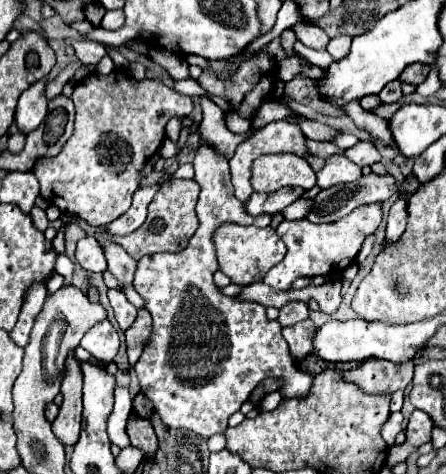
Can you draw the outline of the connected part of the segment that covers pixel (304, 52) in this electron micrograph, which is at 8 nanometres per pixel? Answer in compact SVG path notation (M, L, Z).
M295 41L295 47L293 47L293 49L295 49L303 59L307 59L311 65L317 65L317 67L321 67L321 69L323 69L323 65L329 65L329 63L333 61L327 51L309 49L309 47L305 47L301 41Z

